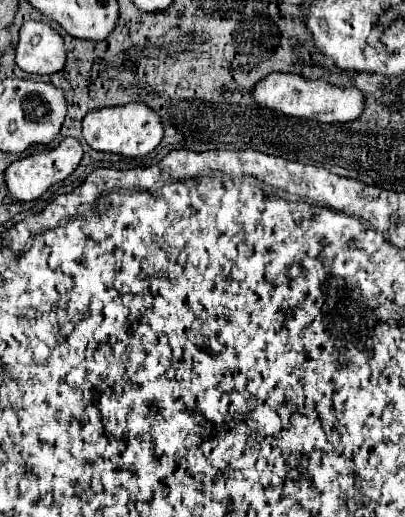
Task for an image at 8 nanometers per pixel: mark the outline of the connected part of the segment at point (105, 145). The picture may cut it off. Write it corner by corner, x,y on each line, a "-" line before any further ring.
143,103
93,109
83,119
83,139
95,151
109,151
127,157
143,157
153,151
163,137
163,123
155,109

